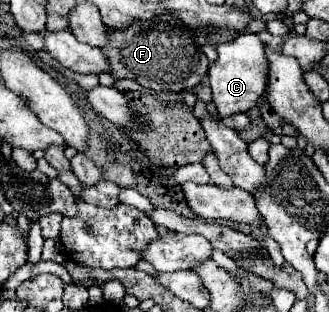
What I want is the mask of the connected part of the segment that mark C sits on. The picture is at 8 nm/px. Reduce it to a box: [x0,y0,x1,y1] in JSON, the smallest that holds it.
[209,35,269,117]

